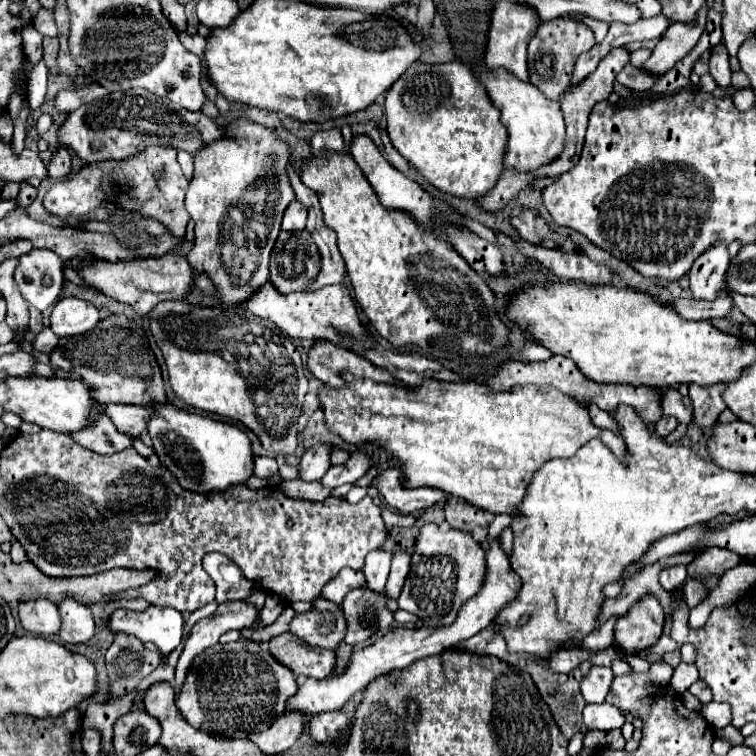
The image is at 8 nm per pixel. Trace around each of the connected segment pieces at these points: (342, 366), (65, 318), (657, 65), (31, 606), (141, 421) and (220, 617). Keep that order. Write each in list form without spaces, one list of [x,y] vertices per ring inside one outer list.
[[[321,341],[321,343],[313,345],[313,349],[309,351],[307,367],[323,385],[331,385],[331,387],[339,387],[339,389],[345,385],[343,373],[373,379],[377,383],[401,385],[385,369],[371,365],[371,361],[367,361],[365,357],[361,357],[353,351],[347,351],[343,347],[337,347],[331,341]]]
[[[63,297],[53,307],[49,321],[57,337],[75,337],[93,329],[99,323],[99,313],[89,301],[77,297]]]
[[[707,9],[697,13],[697,19],[693,23],[673,23],[663,37],[659,39],[651,59],[643,63],[643,71],[651,75],[663,75],[667,73],[681,57],[685,57],[701,37],[707,25]]]
[[[39,599],[39,601],[31,601],[31,603],[23,601],[23,603],[19,603],[17,609],[19,609],[21,627],[29,633],[53,635],[61,627],[57,607],[47,599]]]
[[[105,405],[105,415],[115,423],[115,427],[123,433],[139,437],[147,431],[147,417],[151,417],[151,409],[137,405]]]
[[[233,601],[233,603],[221,603],[219,609],[211,617],[195,623],[191,629],[191,635],[183,643],[185,647],[175,667],[175,685],[173,685],[175,693],[179,693],[179,687],[183,687],[183,677],[187,675],[191,661],[199,653],[213,647],[225,631],[245,629],[257,619],[257,615],[259,615],[259,609],[255,605],[245,603],[245,601]]]

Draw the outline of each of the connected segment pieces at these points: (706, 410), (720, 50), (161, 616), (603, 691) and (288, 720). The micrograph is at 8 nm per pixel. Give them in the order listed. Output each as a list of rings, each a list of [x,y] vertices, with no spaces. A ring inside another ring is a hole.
[[[689,385],[689,399],[693,403],[693,423],[699,429],[709,429],[715,425],[717,417],[725,411],[725,403],[721,399],[725,385],[699,387]]]
[[[723,39],[713,47],[711,57],[709,57],[709,73],[715,77],[719,87],[727,87],[731,85],[731,69],[729,69],[729,61],[727,61],[727,49],[723,45]]]
[[[153,605],[147,607],[143,613],[117,609],[109,619],[109,629],[113,633],[125,631],[139,637],[141,641],[151,641],[163,655],[169,655],[181,645],[183,625],[183,613],[179,613],[177,609]]]
[[[591,667],[589,675],[581,683],[581,693],[587,703],[603,703],[613,681],[613,671],[609,667]]]
[[[283,713],[267,731],[251,735],[251,741],[267,755],[281,755],[293,747],[305,729],[305,713]]]

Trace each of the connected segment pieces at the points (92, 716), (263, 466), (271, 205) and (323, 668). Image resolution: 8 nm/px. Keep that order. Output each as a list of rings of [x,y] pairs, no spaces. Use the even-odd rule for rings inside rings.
[[[135,691],[123,695],[123,697],[117,697],[117,699],[111,699],[109,703],[89,703],[85,715],[83,715],[83,721],[87,723],[87,727],[93,727],[101,733],[101,747],[105,753],[109,753],[111,749],[111,739],[113,739],[113,723],[119,715],[125,715],[131,711],[133,707],[133,699],[135,699]]]
[[[271,455],[265,457],[255,457],[255,475],[261,479],[267,479],[277,473],[277,461]]]
[[[237,117],[223,129],[223,138],[205,145],[193,157],[195,173],[185,205],[195,221],[195,247],[187,255],[187,261],[195,271],[205,271],[211,277],[225,305],[247,301],[269,279],[269,255],[279,235],[283,213],[295,201],[287,177],[291,157],[293,151],[287,141],[247,117]],[[259,237],[265,237],[269,251],[261,249]],[[253,239],[257,241],[255,251],[247,251],[247,243]]]
[[[283,633],[279,637],[273,637],[269,641],[269,649],[271,655],[279,663],[289,667],[297,677],[299,675],[313,677],[313,679],[331,677],[337,665],[335,651],[305,645],[293,633]]]

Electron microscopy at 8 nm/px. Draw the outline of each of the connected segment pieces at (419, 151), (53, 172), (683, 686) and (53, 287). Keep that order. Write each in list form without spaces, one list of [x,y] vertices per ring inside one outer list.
[[[449,61],[441,65],[413,63],[385,93],[387,133],[393,147],[437,191],[463,199],[483,197],[495,187],[501,175],[503,155],[507,147],[507,131],[499,121],[499,115],[499,109],[495,109],[495,105],[491,105],[491,99],[487,97],[487,89],[477,81],[473,71],[459,61]]]
[[[65,147],[57,149],[53,153],[53,159],[47,165],[47,169],[49,169],[49,177],[53,177],[53,179],[67,177],[71,173],[71,155],[69,155],[69,149],[65,149]]]
[[[681,662],[674,670],[670,686],[681,694],[699,679],[699,672],[695,664]]]
[[[31,249],[19,257],[15,283],[29,305],[45,311],[59,297],[63,285],[63,261],[51,249]]]

